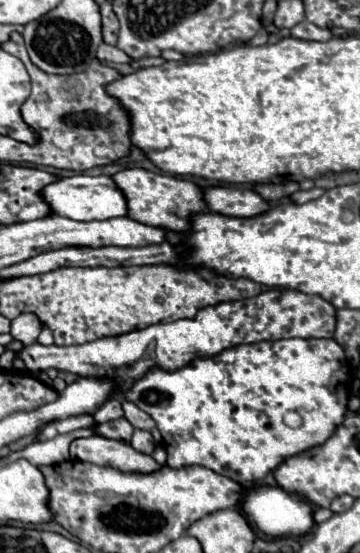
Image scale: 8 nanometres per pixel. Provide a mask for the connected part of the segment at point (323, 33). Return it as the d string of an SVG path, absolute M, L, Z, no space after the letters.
M308 20L296 24L290 32L292 32L294 38L302 38L302 40L318 40L318 42L322 42L322 40L332 38L332 32L328 28L318 28L316 24L312 24Z

